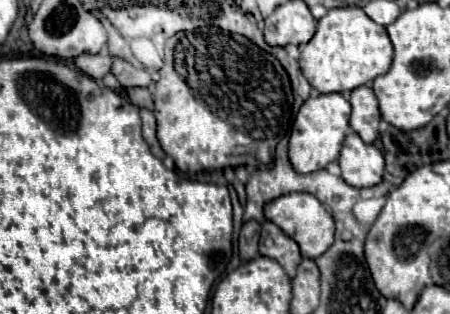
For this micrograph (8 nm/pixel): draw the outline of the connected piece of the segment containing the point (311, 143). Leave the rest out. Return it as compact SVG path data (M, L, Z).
M328 93L328 95L318 95L310 97L304 101L304 105L298 111L298 117L292 127L290 143L288 143L288 153L294 169L298 173L312 173L318 169L324 169L330 161L336 161L340 157L342 141L346 137L346 131L350 129L348 117L350 117L350 103L344 95L340 93Z

